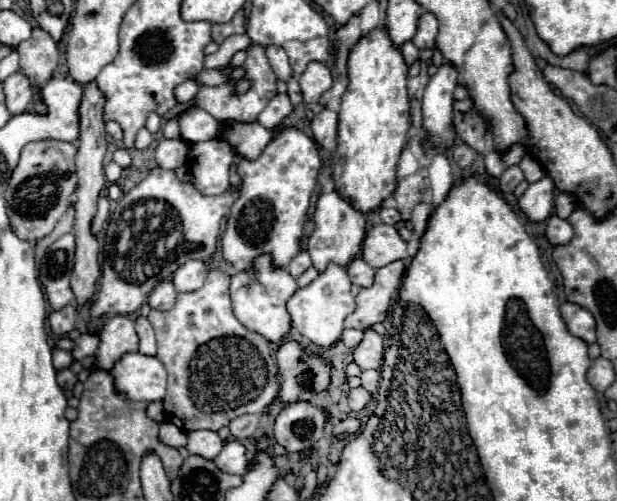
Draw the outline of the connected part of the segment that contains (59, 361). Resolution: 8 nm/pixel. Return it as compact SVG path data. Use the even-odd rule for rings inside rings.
M54 349L52 361L54 361L54 367L56 367L56 369L64 369L64 367L70 367L70 363L72 363L74 359L72 359L72 353L70 353L70 351Z

